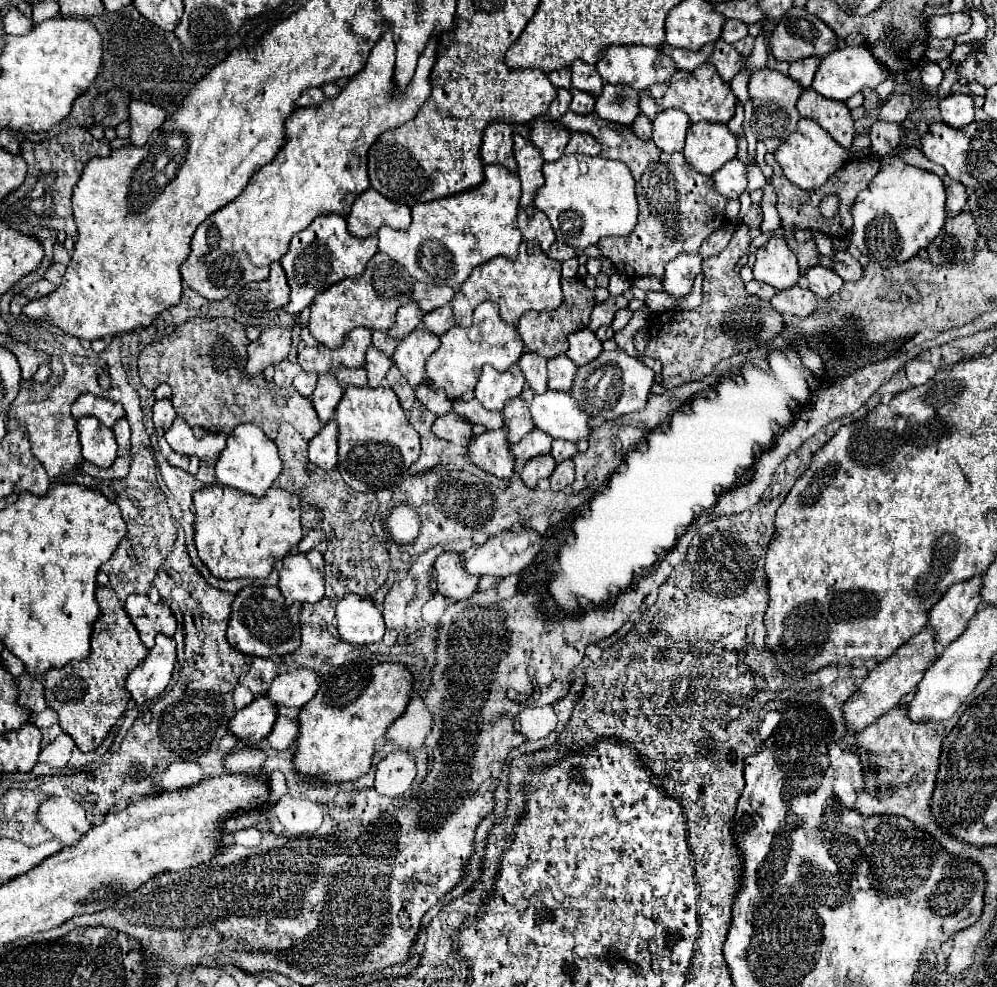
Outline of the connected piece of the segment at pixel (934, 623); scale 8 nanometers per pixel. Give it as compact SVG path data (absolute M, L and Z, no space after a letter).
M981 575L971 577L963 583L955 583L929 611L929 627L937 629L937 641L943 647L953 643L967 629L967 623L977 613L977 607L981 603L981 585Z

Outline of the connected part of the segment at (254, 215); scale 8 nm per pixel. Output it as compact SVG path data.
M387 29L383 37L377 41L377 45L371 49L371 55L363 71L359 71L355 77L347 81L347 85L343 87L337 99L327 99L319 107L297 109L285 123L287 143L281 147L277 157L251 177L249 185L235 201L215 211L203 225L197 227L191 241L191 255L181 265L183 283L209 301L221 301L227 297L227 249L229 249L229 259L233 263L233 269L237 273L237 277L233 279L237 279L243 285L251 281L263 281L269 275L269 265L273 261L279 261L287 253L287 245L293 239L293 235L307 229L315 217L329 215L329 213L347 217L353 201L363 191L369 189L367 151L373 145L373 141L383 131L395 129L411 121L417 115L419 107L429 97L431 93L429 73L435 63L435 49L437 49L437 39L433 37L419 57L417 71L409 87L403 93L393 93L391 87L393 87L393 69L395 69L395 43L391 31Z

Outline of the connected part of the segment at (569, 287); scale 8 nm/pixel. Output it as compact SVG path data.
M563 279L563 303L557 311L527 311L517 325L517 331L525 343L525 347L545 359L551 359L555 355L565 355L567 353L567 335L573 331L579 331L589 325L591 311L595 307L595 291L587 289L581 279Z

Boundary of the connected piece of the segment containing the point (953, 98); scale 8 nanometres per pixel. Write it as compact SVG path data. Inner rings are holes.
M951 93L945 97L939 105L941 109L941 119L949 127L965 127L973 121L973 97L965 93Z

